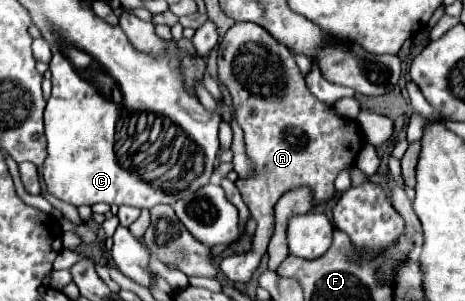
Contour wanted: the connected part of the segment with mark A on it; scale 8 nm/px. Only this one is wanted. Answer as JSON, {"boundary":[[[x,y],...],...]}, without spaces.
{"boundary":[[[236,22],[226,32],[218,46],[218,76],[232,94],[236,120],[244,130],[246,156],[254,164],[248,178],[236,180],[236,188],[258,222],[254,250],[233,254],[220,262],[220,270],[234,284],[246,284],[272,238],[276,202],[288,190],[306,186],[318,206],[334,198],[334,178],[342,170],[350,172],[352,186],[368,182],[368,176],[356,166],[356,156],[366,140],[354,120],[338,116],[308,90],[294,54],[258,24]]]}

